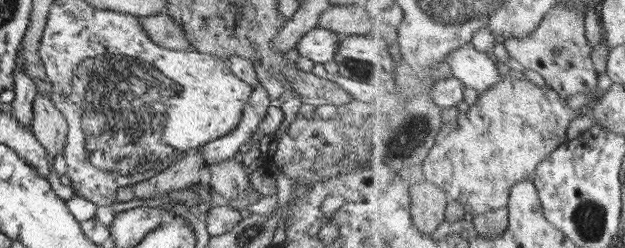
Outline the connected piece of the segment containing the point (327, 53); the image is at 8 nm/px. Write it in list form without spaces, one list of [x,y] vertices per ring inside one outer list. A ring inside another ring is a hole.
[[[315,26],[305,32],[294,47],[299,56],[323,64],[331,61],[340,39],[339,33]]]

